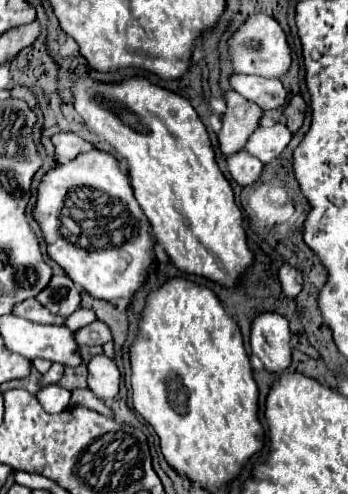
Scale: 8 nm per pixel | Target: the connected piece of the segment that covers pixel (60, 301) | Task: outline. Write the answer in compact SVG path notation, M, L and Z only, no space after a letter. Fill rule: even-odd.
M55 274L47 286L47 290L43 290L37 300L47 306L47 310L51 310L53 314L59 316L69 316L73 314L79 304L81 304L81 294L75 286L75 282L65 276L65 274Z

